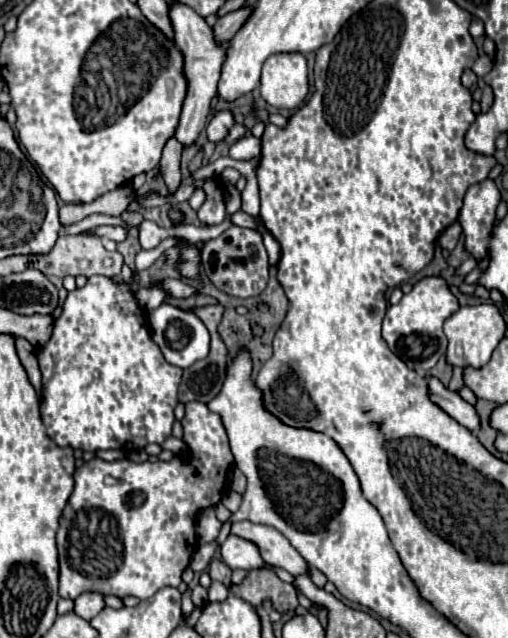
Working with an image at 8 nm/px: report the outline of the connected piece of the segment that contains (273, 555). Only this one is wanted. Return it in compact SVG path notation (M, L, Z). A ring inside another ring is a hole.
M244 520L244 522L234 522L232 524L232 534L254 542L260 548L260 554L266 560L266 564L276 566L276 568L284 568L292 576L308 576L306 560L272 526L252 524L252 522Z

